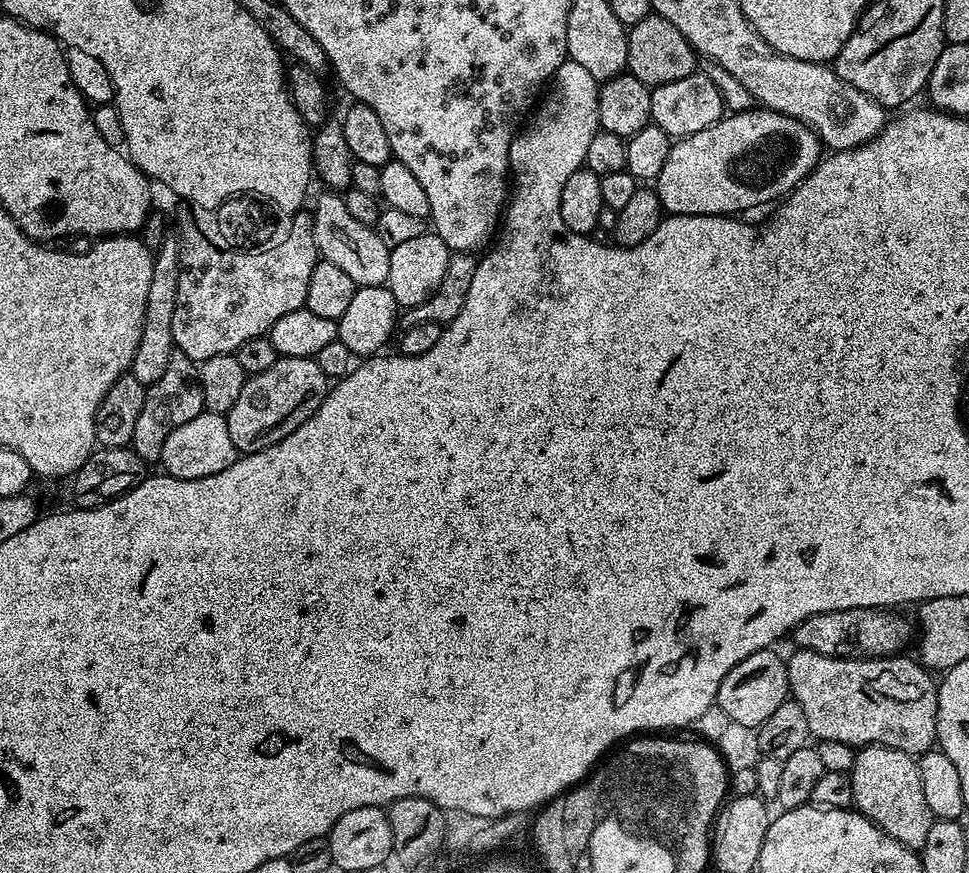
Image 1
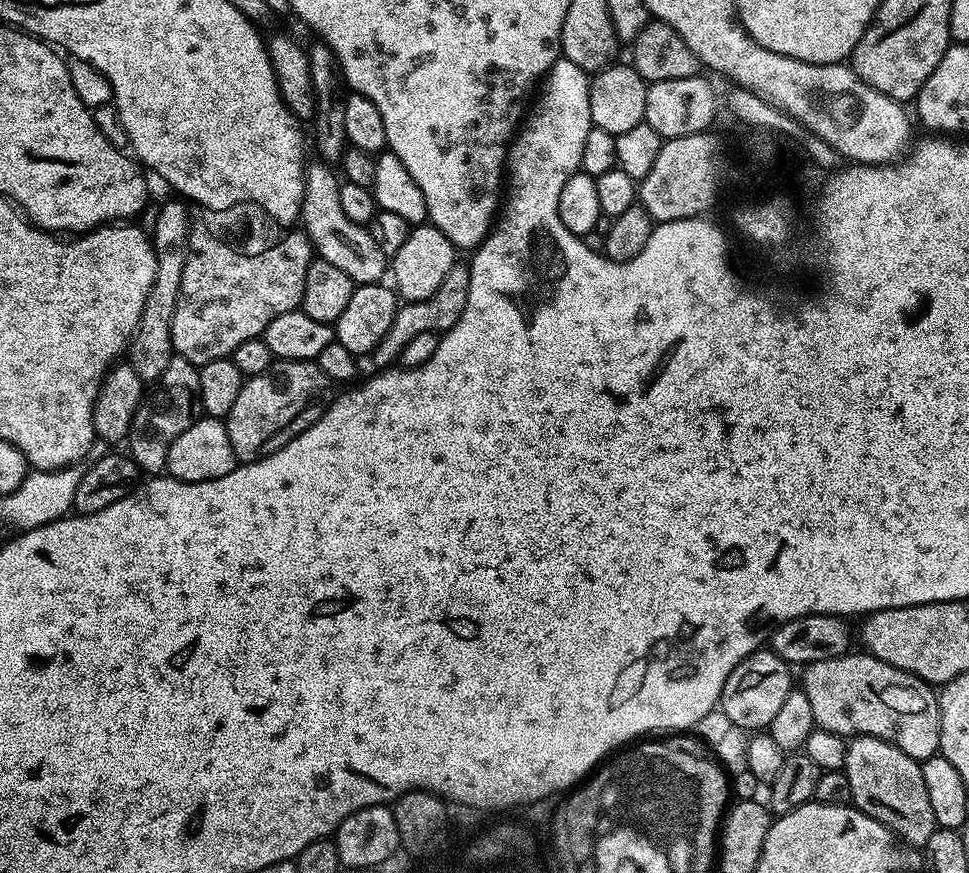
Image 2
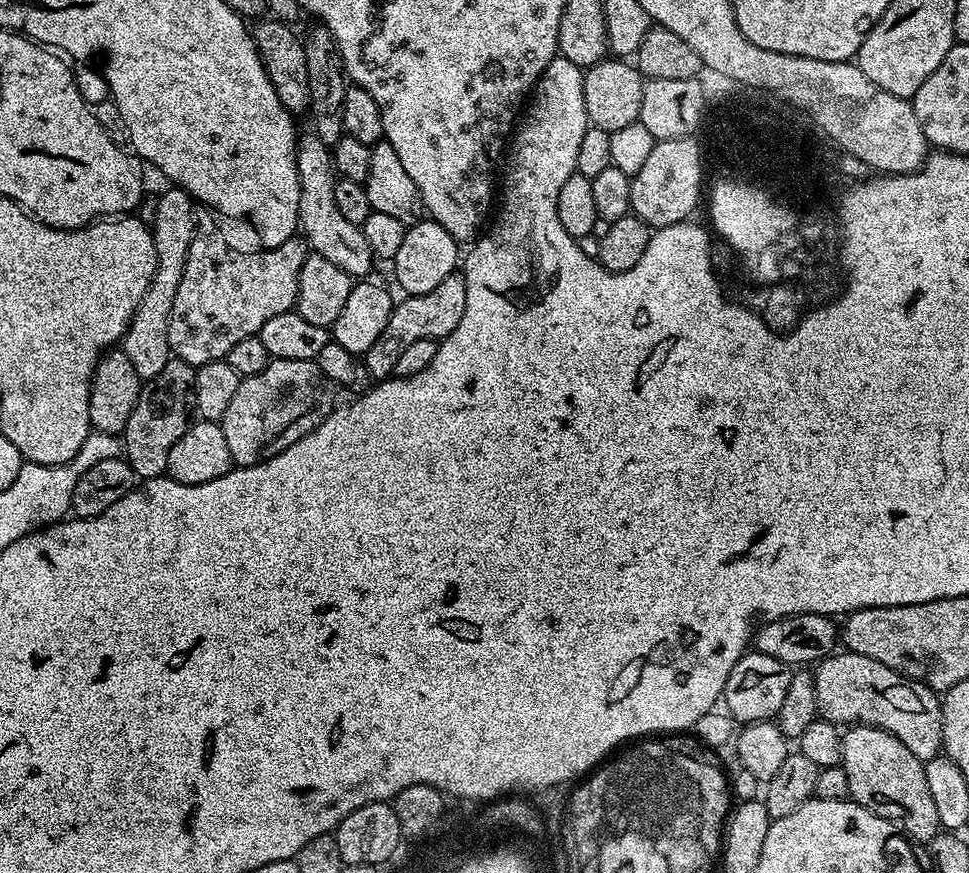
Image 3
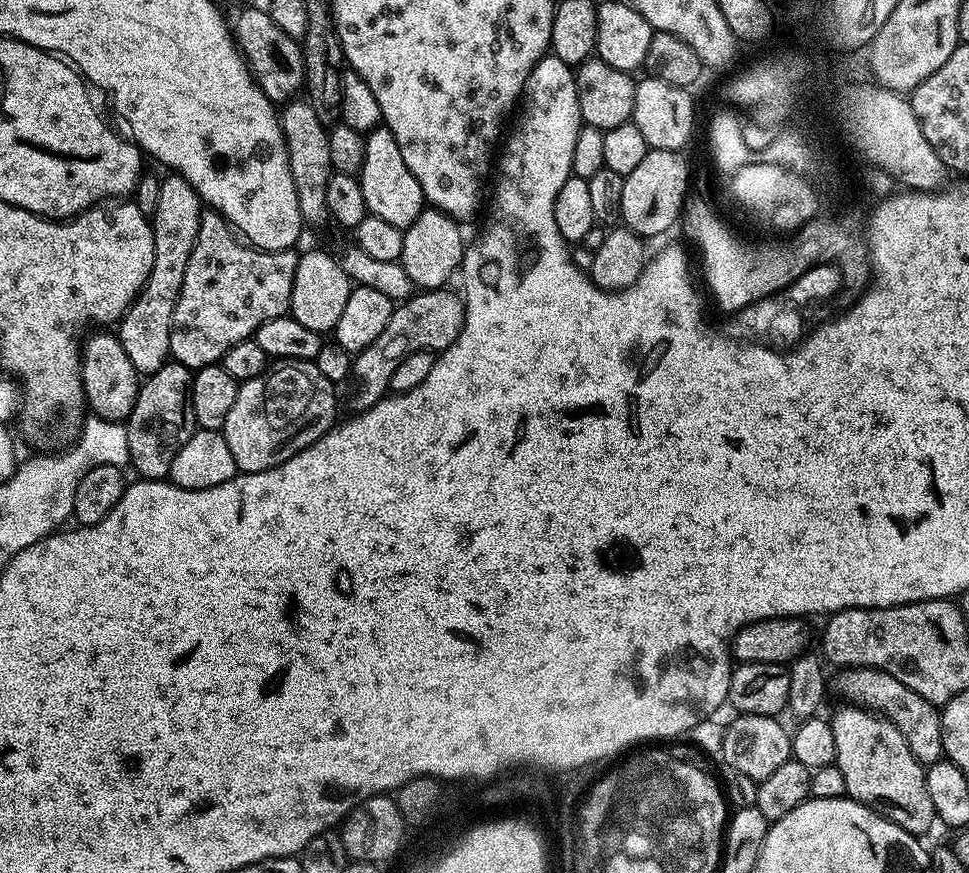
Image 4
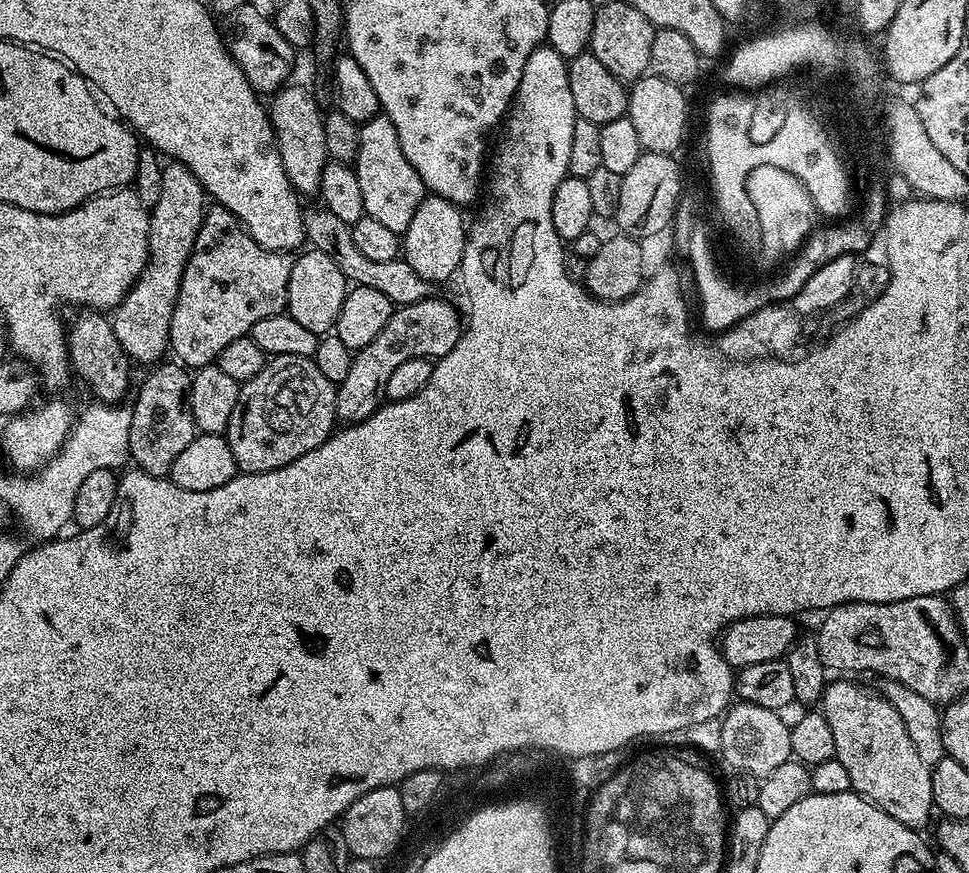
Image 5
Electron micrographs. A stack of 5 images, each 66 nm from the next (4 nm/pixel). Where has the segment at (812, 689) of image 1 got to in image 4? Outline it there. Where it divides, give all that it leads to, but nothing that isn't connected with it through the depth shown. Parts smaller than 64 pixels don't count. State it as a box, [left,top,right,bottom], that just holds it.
[834,667,944,766]

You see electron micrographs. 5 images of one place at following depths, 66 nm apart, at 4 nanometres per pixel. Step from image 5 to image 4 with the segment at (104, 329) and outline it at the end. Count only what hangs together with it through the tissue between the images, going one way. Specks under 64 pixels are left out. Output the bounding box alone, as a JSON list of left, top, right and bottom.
[80,335,141,422]

